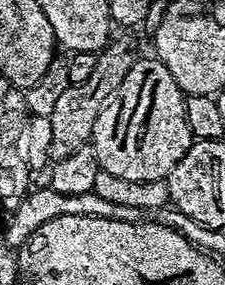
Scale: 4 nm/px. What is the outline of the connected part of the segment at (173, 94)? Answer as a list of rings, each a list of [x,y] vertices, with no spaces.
[[[154,56],[137,59],[133,67],[129,67],[129,75],[117,87],[117,91],[107,100],[103,110],[97,115],[97,123],[93,123],[93,131],[89,148],[95,155],[95,161],[102,172],[117,175],[117,179],[133,179],[134,181],[161,181],[177,167],[177,163],[189,151],[193,144],[191,128],[185,115],[187,97],[183,89],[173,79],[173,75],[165,68],[163,62]]]

